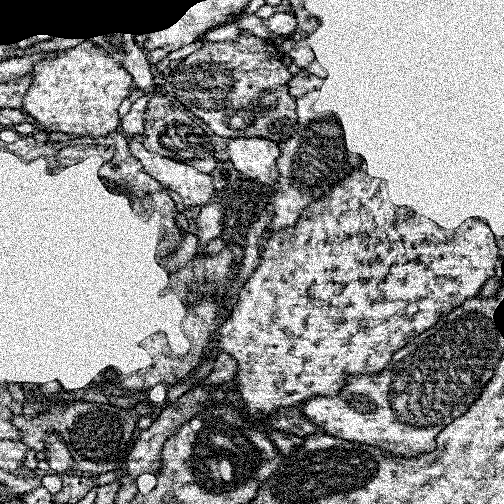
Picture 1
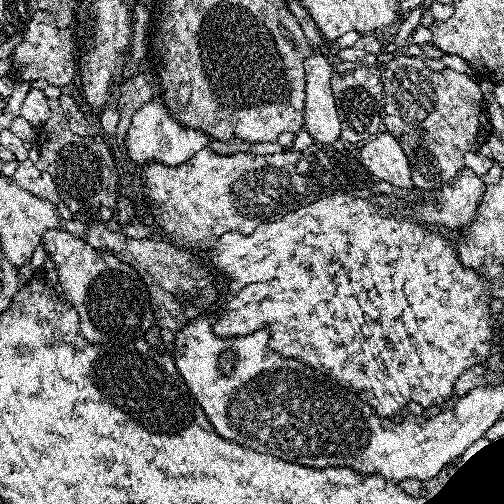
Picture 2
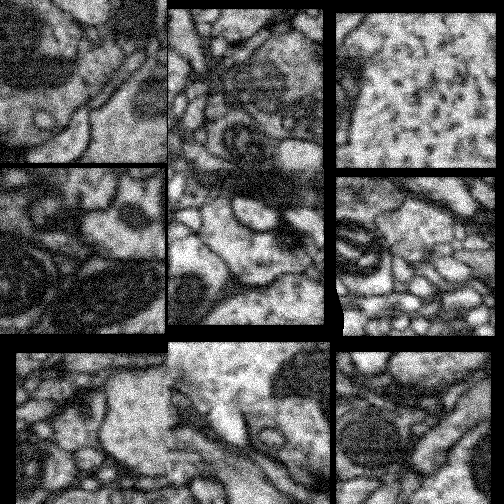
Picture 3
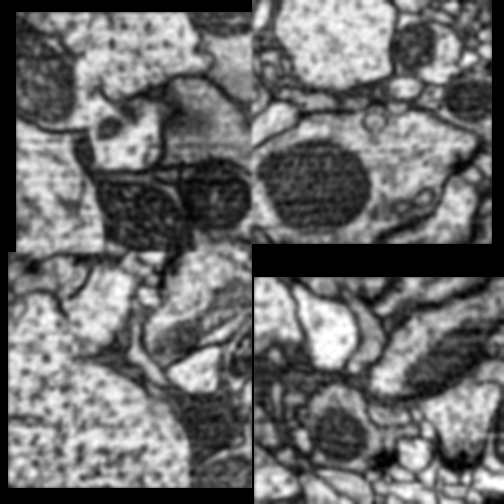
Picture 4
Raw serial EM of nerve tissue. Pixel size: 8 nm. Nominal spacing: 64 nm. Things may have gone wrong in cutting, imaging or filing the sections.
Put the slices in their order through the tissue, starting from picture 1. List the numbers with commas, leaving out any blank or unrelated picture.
1, 3, 2, 4

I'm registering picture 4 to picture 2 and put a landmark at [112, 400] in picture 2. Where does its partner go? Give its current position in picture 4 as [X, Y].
[146, 249]

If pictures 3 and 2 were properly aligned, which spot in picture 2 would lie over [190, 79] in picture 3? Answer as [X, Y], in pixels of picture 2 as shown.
[374, 32]

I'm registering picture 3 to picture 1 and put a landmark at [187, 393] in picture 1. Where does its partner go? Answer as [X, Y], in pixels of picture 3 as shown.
[466, 394]

